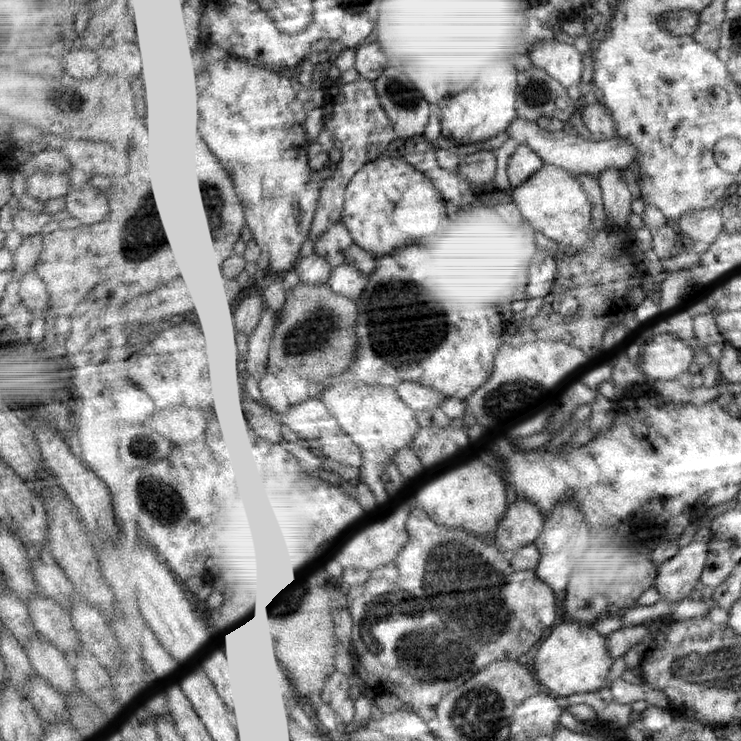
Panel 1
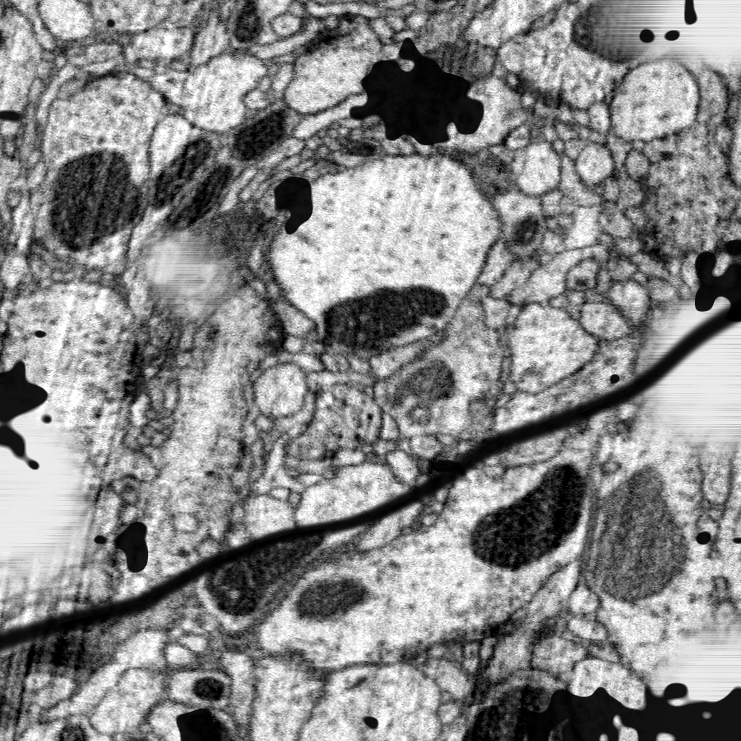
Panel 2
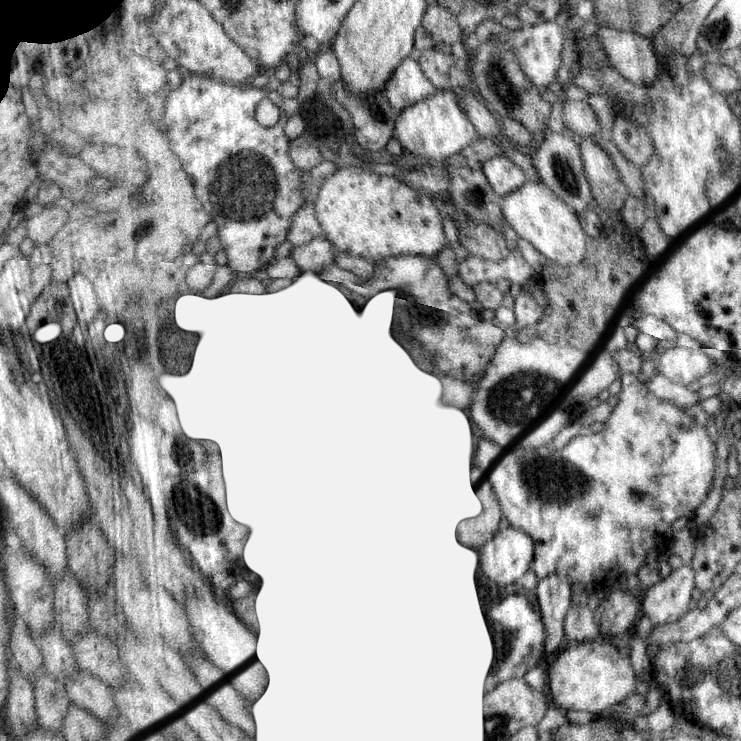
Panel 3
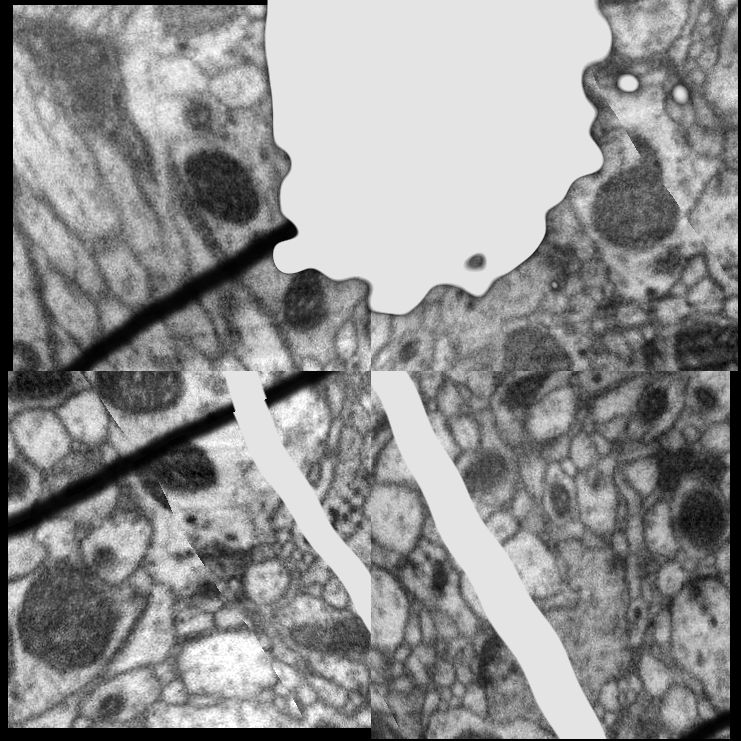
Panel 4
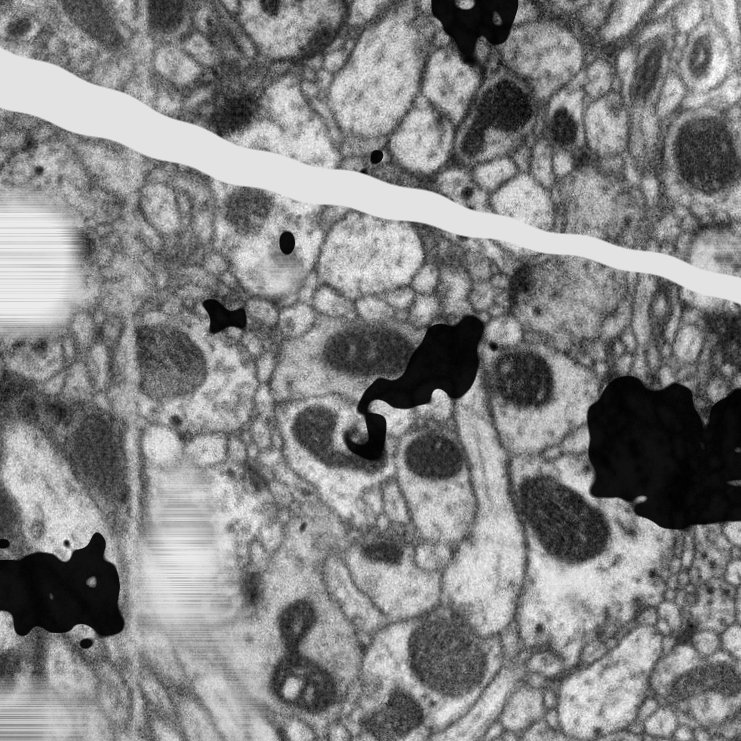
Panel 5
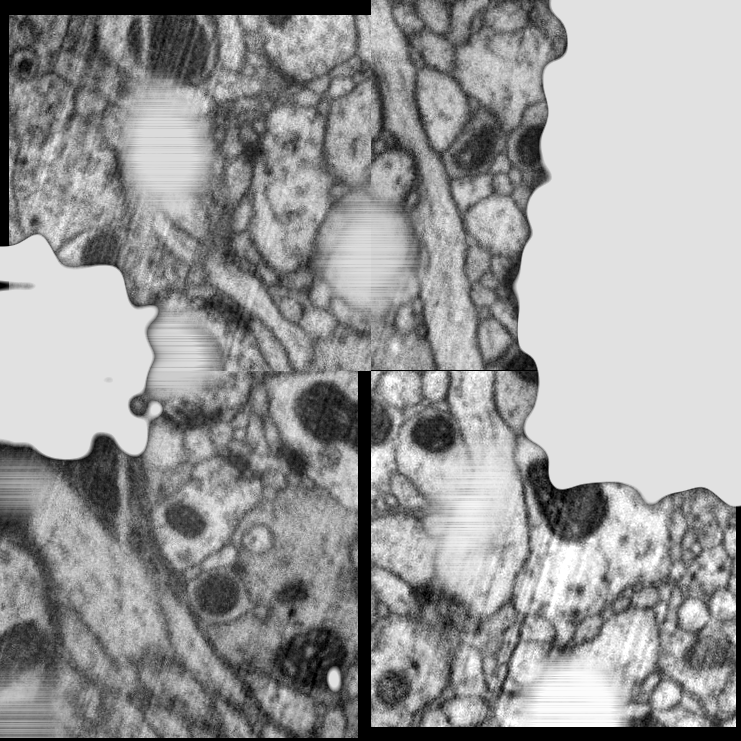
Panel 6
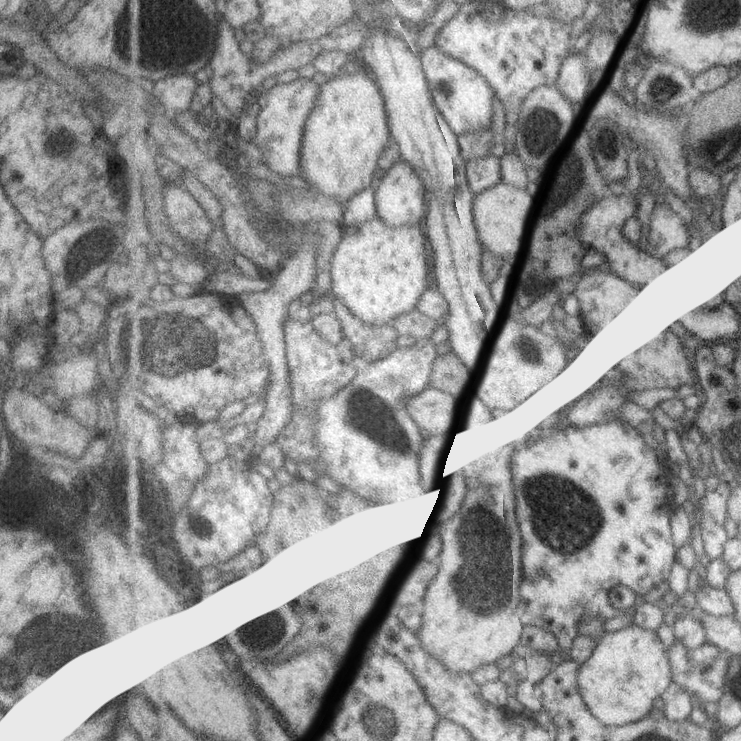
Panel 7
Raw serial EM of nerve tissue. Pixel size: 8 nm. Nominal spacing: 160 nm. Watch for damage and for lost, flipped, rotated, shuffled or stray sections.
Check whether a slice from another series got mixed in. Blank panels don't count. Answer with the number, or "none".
2

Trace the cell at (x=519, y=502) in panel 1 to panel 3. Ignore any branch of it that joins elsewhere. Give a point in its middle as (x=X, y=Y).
(x=509, y=558)

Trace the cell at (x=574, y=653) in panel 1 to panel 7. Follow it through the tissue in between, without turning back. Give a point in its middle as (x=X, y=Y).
(x=632, y=668)

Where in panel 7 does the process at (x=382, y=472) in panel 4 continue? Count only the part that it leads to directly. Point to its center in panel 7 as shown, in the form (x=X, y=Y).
(x=466, y=98)

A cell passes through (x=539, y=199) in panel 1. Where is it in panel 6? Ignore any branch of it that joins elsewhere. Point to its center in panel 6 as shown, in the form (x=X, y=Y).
(x=498, y=223)

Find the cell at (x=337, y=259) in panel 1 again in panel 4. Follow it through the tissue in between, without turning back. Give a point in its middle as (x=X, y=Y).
(x=709, y=296)

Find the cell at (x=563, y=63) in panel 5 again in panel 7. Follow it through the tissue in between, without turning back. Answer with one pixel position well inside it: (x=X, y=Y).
(x=514, y=50)

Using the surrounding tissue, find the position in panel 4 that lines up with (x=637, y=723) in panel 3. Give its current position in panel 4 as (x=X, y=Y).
(x=268, y=712)

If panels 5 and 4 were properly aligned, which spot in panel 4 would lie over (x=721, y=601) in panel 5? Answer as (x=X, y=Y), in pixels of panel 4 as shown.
(x=358, y=541)

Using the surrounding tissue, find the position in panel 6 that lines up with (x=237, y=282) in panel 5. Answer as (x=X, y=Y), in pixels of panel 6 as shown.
(x=252, y=275)

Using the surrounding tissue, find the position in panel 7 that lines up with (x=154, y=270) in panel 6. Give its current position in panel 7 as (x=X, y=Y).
(x=146, y=256)

